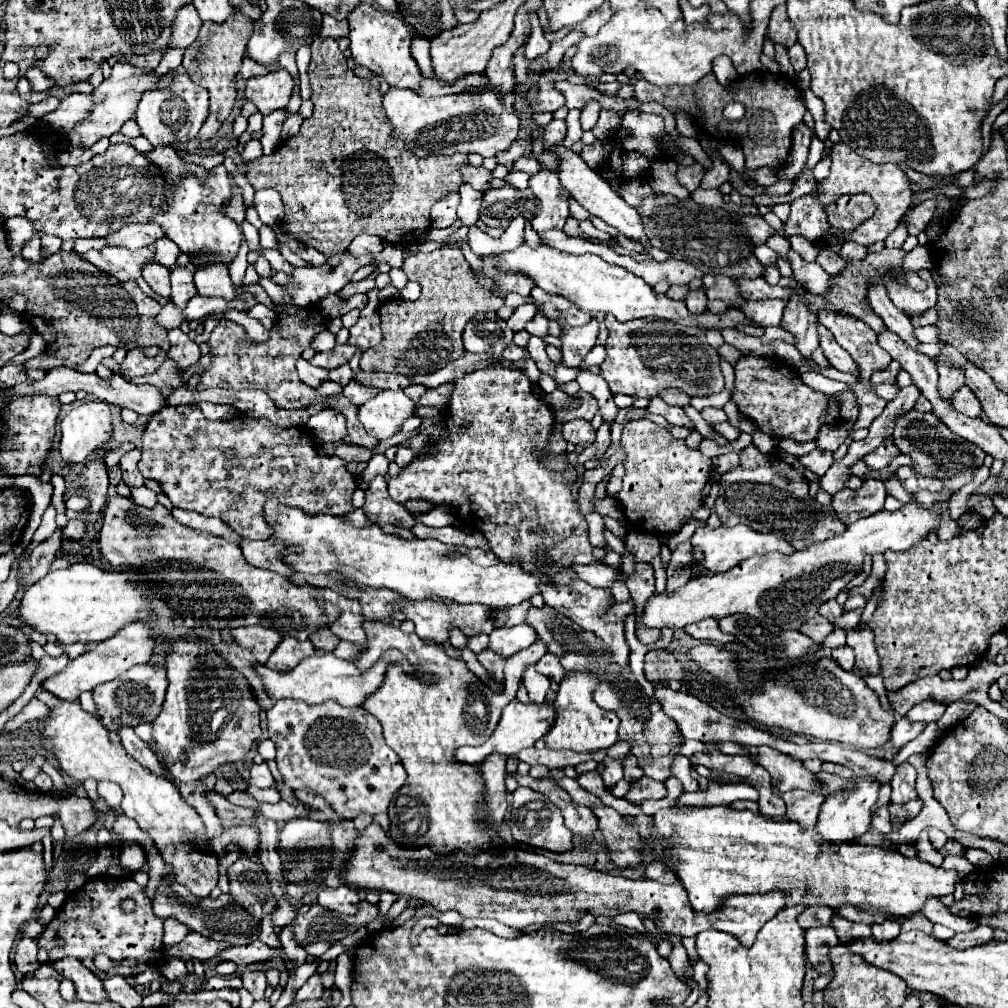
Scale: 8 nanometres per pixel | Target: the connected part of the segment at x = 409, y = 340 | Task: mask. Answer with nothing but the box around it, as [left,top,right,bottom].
[361,245,503,375]

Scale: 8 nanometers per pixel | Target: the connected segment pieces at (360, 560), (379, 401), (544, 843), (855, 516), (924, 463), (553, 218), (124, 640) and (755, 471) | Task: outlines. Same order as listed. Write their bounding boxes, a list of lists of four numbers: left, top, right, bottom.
[[265,499,551,609],[359,391,415,441],[509,787,573,853],[833,479,885,525],[893,411,983,491],[529,167,569,233],[43,621,155,701],[713,445,845,551]]

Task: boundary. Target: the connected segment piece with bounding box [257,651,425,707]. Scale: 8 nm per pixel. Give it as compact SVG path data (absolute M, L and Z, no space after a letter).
M387 651L383 655L383 659L379 659L367 671L359 671L359 667L355 667L353 661L345 661L345 659L335 657L333 653L325 653L325 655L307 657L289 673L271 671L265 665L257 665L257 673L263 679L265 691L271 699L299 699L309 705L317 705L327 699L333 699L333 701L341 703L343 707L355 707L355 705L363 705L363 699L367 699L367 695L373 695L379 689L379 685L383 683L383 675L387 673L387 667L391 667L391 663L399 663L403 667L403 671L407 671L407 675L425 677L423 671L409 667L407 659L403 659L403 653L399 653L399 651Z

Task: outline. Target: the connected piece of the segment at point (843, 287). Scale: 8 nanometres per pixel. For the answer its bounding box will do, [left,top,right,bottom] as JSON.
[825,249,907,333]

